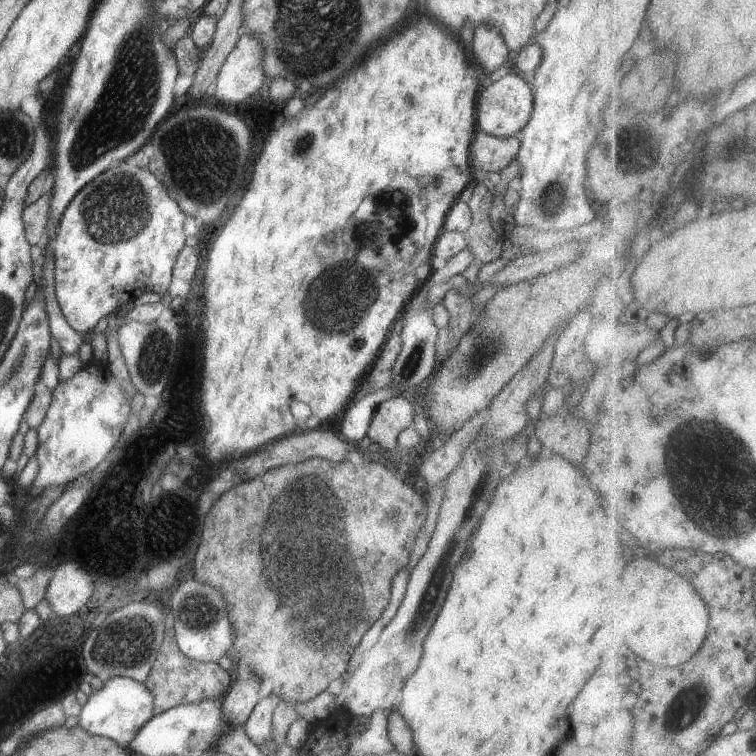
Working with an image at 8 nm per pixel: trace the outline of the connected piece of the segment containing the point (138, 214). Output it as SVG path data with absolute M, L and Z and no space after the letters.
M132 159L115 163L88 182L66 206L52 242L56 266L55 294L66 322L84 335L102 318L120 310L122 304L134 302L146 292L164 294L170 286L178 252L185 247L187 237L183 226L186 215L168 196L163 182L148 168L136 165Z

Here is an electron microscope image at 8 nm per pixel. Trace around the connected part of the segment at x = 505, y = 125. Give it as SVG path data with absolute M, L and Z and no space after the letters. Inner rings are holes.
M516 72L508 73L498 81L484 81L475 105L475 126L478 131L500 138L519 137L531 117L533 89Z

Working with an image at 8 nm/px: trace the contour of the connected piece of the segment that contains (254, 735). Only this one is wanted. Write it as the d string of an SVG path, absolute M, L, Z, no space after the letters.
M274 694L260 700L250 713L248 720L244 723L244 732L248 734L248 738L256 746L260 747L262 744L273 740L273 710L277 702L278 698Z

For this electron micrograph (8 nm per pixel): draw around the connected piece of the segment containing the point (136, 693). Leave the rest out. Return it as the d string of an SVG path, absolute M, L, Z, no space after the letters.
M113 676L100 690L94 690L89 696L78 714L77 725L84 728L88 734L115 740L118 746L128 750L128 744L132 742L132 738L152 718L154 718L154 696L146 688L146 684L128 677Z

